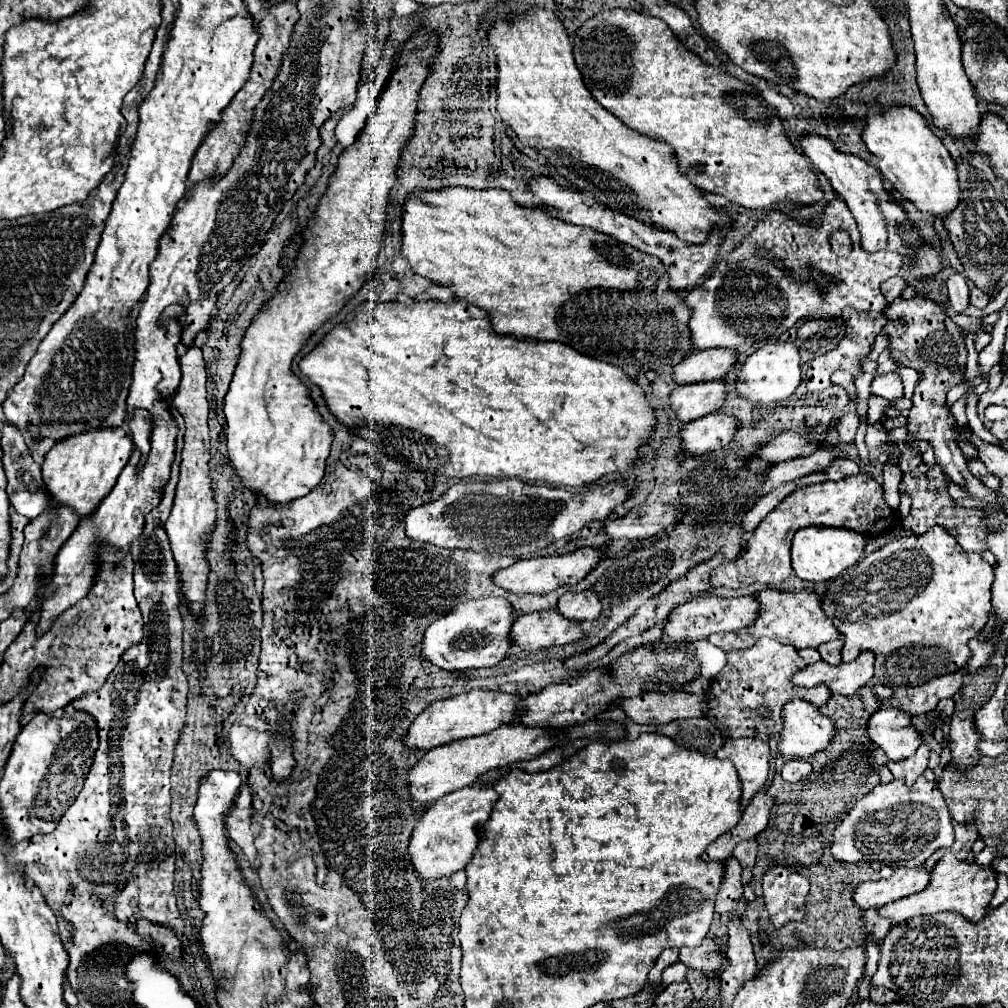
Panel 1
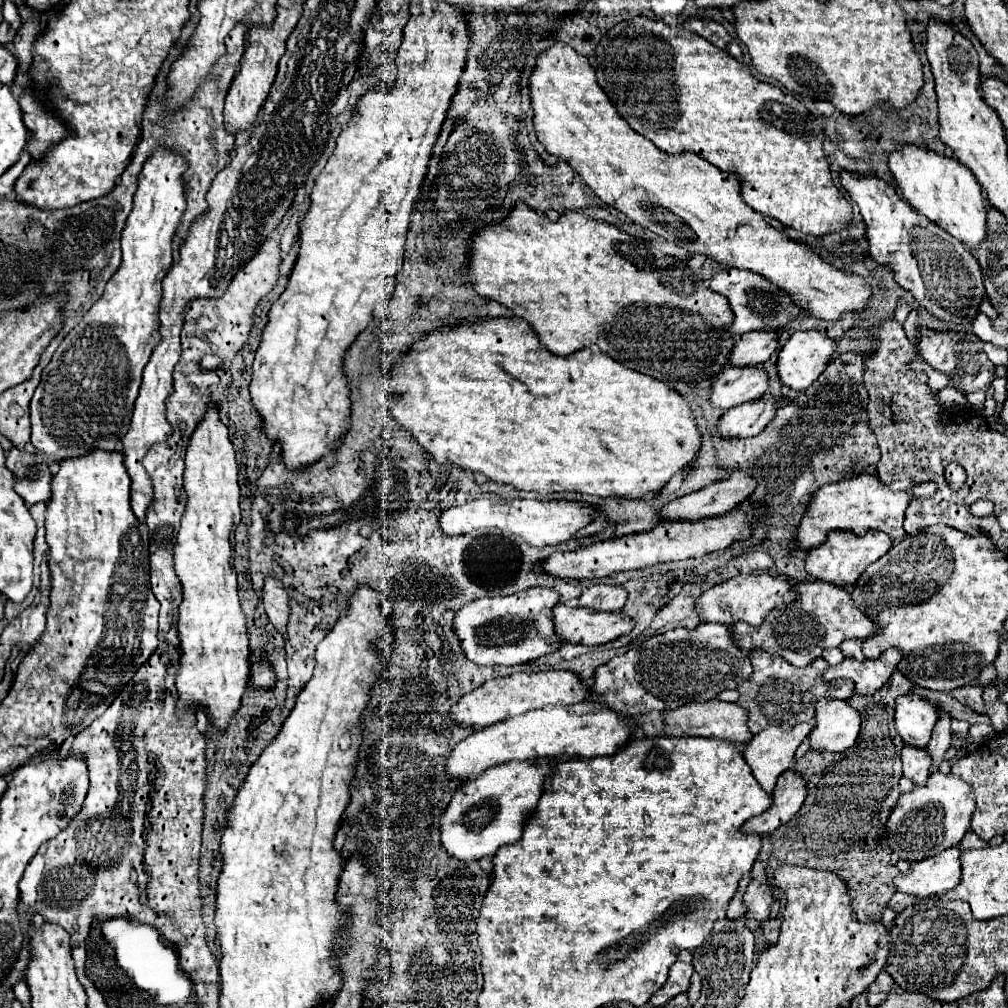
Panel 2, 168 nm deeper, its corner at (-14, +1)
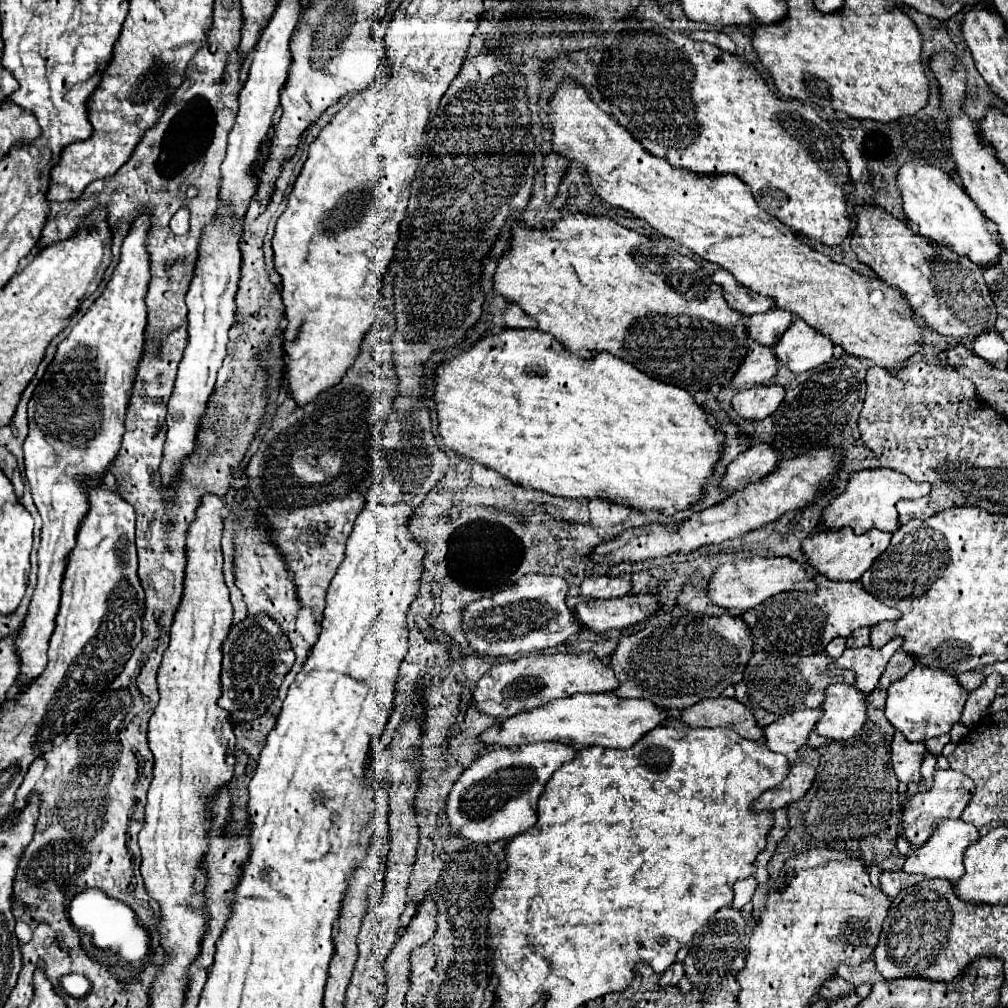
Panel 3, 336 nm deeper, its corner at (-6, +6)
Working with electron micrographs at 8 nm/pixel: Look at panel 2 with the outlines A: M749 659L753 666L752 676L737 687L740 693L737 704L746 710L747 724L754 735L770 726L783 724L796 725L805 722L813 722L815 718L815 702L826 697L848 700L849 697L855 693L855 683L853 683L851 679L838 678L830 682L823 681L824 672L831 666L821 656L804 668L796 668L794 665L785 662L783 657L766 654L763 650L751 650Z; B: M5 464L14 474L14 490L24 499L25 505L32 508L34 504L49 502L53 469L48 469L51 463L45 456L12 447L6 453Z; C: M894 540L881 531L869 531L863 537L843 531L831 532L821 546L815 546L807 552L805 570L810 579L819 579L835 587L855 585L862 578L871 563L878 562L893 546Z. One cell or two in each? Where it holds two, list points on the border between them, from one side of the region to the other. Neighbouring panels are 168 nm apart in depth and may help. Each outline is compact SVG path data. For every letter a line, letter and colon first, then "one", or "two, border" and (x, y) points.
A: one
B: one
C: one

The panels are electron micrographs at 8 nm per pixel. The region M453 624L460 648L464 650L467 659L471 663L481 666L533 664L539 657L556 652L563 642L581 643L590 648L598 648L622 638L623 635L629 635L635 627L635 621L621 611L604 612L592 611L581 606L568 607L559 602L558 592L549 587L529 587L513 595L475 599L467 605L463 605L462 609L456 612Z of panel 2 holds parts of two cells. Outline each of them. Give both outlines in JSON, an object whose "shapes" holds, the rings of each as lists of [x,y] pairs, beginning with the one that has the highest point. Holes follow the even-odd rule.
{"shapes":[[[[529,587],[513,595],[475,599],[456,612],[454,632],[471,663],[514,666],[533,664],[539,657],[556,652],[562,645],[554,624],[553,609],[559,602],[554,588]]],[[[558,602],[553,609],[555,630],[565,643],[598,648],[629,635],[635,621],[621,611],[592,611]]]]}

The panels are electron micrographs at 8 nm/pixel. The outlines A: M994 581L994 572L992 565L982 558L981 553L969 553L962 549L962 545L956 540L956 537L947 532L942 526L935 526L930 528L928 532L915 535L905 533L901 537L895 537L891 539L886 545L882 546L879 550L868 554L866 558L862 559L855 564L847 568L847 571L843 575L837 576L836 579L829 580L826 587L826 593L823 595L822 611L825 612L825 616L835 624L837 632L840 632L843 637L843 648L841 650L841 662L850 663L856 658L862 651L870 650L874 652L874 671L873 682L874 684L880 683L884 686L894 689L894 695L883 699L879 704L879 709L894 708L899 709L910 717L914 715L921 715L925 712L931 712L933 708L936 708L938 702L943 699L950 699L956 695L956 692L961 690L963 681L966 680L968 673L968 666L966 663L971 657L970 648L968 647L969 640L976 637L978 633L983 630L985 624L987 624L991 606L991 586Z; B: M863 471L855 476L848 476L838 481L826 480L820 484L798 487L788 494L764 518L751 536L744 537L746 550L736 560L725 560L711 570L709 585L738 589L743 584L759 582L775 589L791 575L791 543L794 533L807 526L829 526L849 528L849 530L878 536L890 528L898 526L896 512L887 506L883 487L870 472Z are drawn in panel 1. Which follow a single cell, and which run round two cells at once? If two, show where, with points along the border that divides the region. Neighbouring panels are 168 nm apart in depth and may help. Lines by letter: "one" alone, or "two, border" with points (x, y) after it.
A: two, border (965, 665), (943, 675), (932, 677), (921, 684), (897, 686), (894, 689)
B: one

